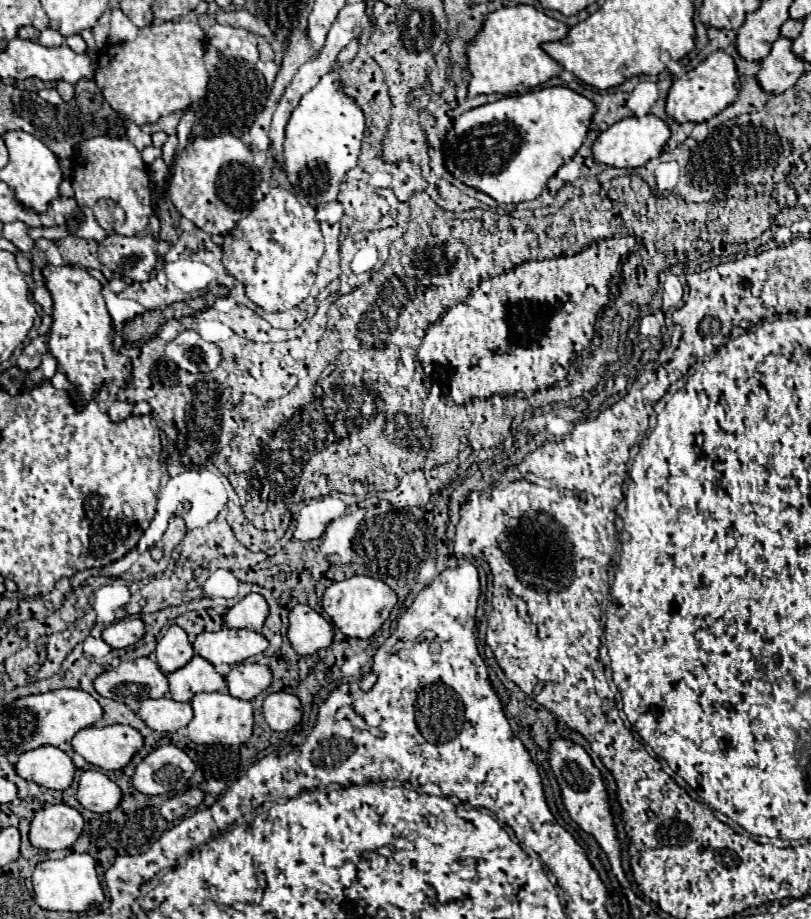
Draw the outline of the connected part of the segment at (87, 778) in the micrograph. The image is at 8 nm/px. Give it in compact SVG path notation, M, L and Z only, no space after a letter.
M86 770L80 774L76 798L86 810L106 814L118 806L122 792L106 774L98 770Z

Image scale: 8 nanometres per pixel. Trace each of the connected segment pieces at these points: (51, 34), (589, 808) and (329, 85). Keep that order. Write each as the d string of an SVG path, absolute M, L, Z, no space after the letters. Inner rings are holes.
M46 28L46 30L40 34L38 42L40 42L42 46L46 46L46 48L54 48L54 46L64 44L64 36L60 36L60 32L56 32L56 30L52 30L52 28Z
M564 738L554 740L550 744L548 756L550 756L550 760L548 760L550 768L556 774L556 780L560 784L562 802L564 802L570 818L584 832L588 832L588 834L592 834L596 838L596 842L606 852L606 856L608 856L610 864L612 864L612 872L618 878L618 882L622 884L622 888L626 890L626 894L634 894L632 888L630 888L630 884L628 884L628 880L626 880L622 864L620 864L620 842L616 838L616 830L614 830L614 822L612 822L612 812L610 812L610 804L608 804L608 796L606 796L606 790L604 790L604 782L602 782L600 770L594 766L594 762L588 756L588 752L582 746L574 744L572 740L564 740Z
M352 40L338 54L338 66L334 66L320 82L302 96L300 104L294 108L284 140L284 170L288 180L300 200L330 202L340 190L344 174L356 166L360 154L360 142L364 138L366 116L352 96L344 92L340 80L340 66L348 64L358 52L358 40Z

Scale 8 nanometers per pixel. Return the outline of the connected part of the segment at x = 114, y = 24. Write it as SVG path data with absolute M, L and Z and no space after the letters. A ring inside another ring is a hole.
M114 10L110 20L110 42L112 44L128 42L128 40L134 40L136 34L138 34L138 28L130 22L130 18L124 16L120 10Z

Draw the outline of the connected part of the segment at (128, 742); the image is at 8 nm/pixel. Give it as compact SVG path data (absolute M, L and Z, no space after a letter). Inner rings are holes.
M88 726L72 738L72 748L92 766L120 770L142 748L142 736L130 726Z

